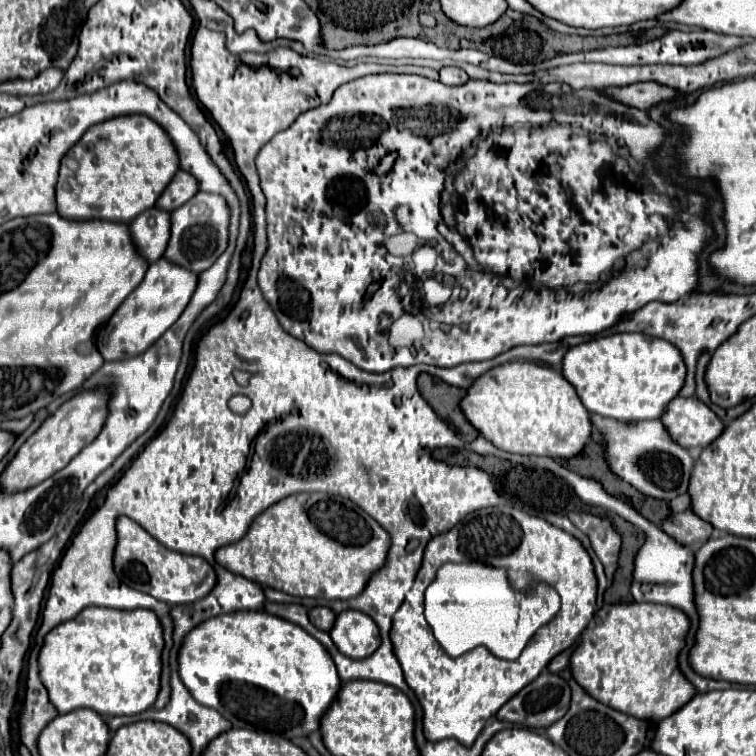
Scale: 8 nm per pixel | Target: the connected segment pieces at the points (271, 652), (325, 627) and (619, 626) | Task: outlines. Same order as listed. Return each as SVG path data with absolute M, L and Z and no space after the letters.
M233 612L193 628L179 650L179 674L199 704L215 708L235 728L255 730L287 740L307 738L317 732L323 714L331 708L341 690L341 678L325 646L311 638L311 634L301 626L267 612Z
M313 608L313 610L309 610L309 618L311 618L311 622L313 622L313 626L315 628L319 628L319 630L323 630L323 632L329 632L331 628L333 628L333 624L335 624L335 612L331 612L329 608Z
M611 604L595 612L591 626L581 634L581 644L571 656L573 678L599 702L635 716L639 720L661 722L675 714L679 706L685 706L695 696L695 686L685 678L679 668L679 652L687 644L691 622L683 610L663 604Z

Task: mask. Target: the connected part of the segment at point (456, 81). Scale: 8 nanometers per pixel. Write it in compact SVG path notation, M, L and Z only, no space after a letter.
M445 66L439 70L441 74L441 82L447 84L447 86L459 86L459 84L465 84L467 82L467 72L459 66Z

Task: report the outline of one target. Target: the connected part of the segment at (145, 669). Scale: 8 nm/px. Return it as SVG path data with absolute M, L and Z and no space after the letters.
M91 606L77 614L77 618L59 624L51 634L45 636L45 644L39 654L41 680L49 690L49 700L55 704L59 714L77 708L91 708L105 718L111 716L133 716L151 708L161 690L161 654L165 648L163 626L153 610L111 610Z

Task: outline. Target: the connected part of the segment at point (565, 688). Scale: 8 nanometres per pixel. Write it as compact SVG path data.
M543 670L543 674L539 678L535 678L535 682L527 684L519 694L515 694L515 698L511 698L511 702L507 702L497 712L497 718L513 722L513 724L523 724L529 728L549 728L553 722L557 722L559 718L563 718L567 714L569 702L571 702L569 684L559 674Z

